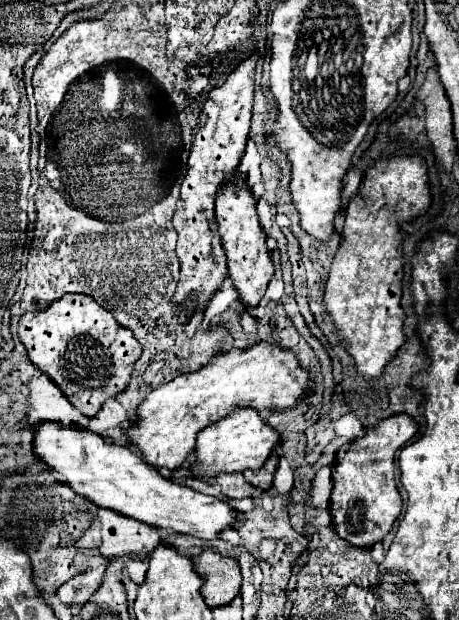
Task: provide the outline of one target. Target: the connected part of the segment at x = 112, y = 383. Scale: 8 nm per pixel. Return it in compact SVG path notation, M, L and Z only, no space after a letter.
M66 294L42 312L26 312L18 324L18 336L28 352L30 362L42 374L46 374L64 392L64 396L88 418L96 416L96 412L108 398L114 398L118 392L126 390L134 364L142 356L142 346L132 336L132 332L120 326L108 310L104 310L92 296L86 294Z

